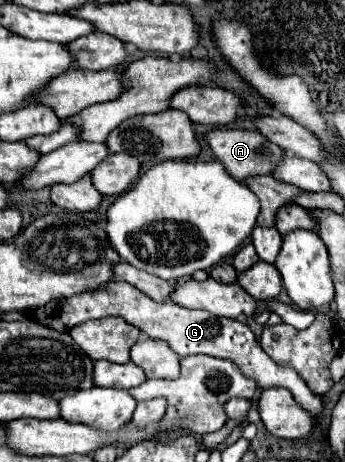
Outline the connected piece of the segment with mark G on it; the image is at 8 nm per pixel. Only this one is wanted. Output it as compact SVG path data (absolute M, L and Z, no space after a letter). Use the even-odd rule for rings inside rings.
M114 279L108 281L106 285L96 287L96 289L88 289L84 293L46 303L44 307L30 309L30 317L36 323L40 323L44 327L50 327L50 329L56 329L60 333L68 333L74 325L80 325L84 321L98 319L98 317L112 317L112 315L122 317L126 323L134 325L136 329L146 333L150 339L166 341L174 349L174 353L178 353L178 357L210 355L210 357L218 357L218 359L230 359L230 361L234 361L234 365L238 365L238 369L246 377L254 379L258 387L262 387L262 389L272 387L272 385L286 387L292 393L292 397L296 399L296 403L314 417L316 427L320 429L320 417L322 417L322 411L324 411L322 397L312 393L308 389L306 381L302 381L302 377L298 377L298 373L294 373L294 369L290 369L286 365L276 365L276 361L272 361L262 351L262 347L256 341L250 327L242 321L216 317L216 315L206 313L206 311L186 309L186 307L180 307L172 301L156 303L148 295L144 295L142 291L132 287L130 283L114 281Z

